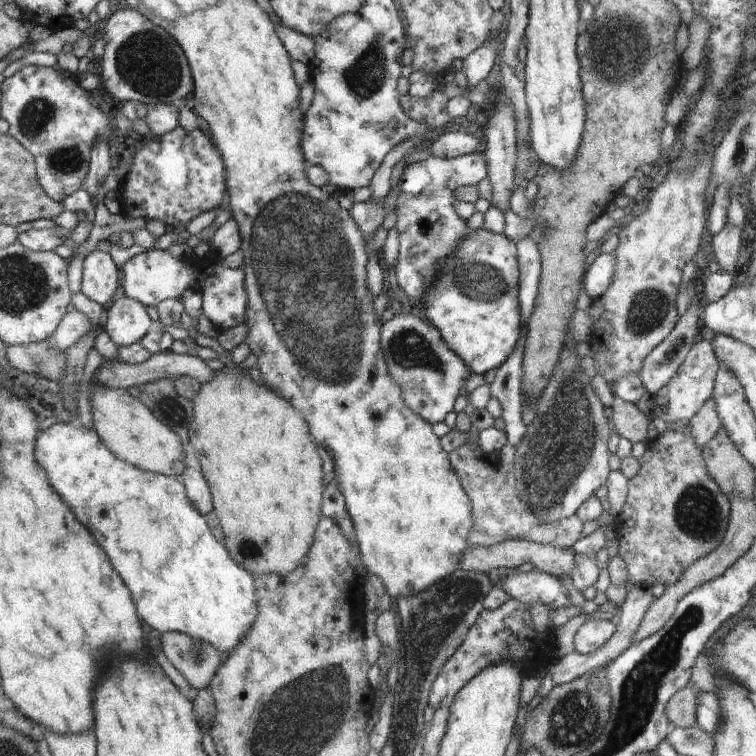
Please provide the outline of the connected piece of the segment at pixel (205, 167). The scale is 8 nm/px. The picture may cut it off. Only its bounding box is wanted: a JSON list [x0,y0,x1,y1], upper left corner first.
[116,125,227,232]

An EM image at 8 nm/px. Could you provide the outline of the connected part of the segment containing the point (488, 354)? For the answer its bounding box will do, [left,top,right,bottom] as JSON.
[421,227,522,375]

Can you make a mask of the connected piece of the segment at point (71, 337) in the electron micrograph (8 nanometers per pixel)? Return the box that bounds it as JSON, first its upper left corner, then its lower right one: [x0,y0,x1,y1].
[47,311,89,352]

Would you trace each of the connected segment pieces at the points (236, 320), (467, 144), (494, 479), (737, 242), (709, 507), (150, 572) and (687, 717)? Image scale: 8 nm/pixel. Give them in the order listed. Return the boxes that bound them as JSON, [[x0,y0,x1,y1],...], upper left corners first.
[[122,250,247,331],[427,131,479,159],[448,426,589,549],[712,223,742,274],[614,422,729,588],[34,420,257,653],[665,682,698,728]]

